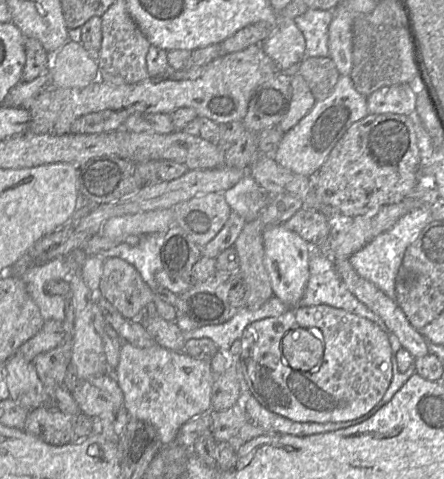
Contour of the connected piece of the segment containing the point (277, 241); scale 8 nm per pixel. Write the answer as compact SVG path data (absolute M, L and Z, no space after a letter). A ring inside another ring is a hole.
M283 224L268 227L263 233L264 266L269 275L274 295L287 307L295 308L301 300L309 279L309 261L314 248L297 233Z

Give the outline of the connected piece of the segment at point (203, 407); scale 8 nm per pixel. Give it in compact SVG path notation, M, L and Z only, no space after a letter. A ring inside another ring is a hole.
M122 342L114 377L123 392L123 407L129 417L153 425L163 446L174 443L183 424L211 410L212 386L216 379L211 365L184 351L168 350L156 343L149 348L139 348Z

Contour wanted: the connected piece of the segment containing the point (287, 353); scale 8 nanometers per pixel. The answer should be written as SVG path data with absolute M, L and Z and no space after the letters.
M297 328L284 335L282 351L291 368L309 371L321 363L324 344L308 329Z

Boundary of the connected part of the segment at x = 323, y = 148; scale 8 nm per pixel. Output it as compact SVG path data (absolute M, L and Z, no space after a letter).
M340 75L331 94L324 100L316 101L311 111L305 115L293 128L284 133L277 151L274 154L274 160L281 167L293 173L307 177L314 177L326 161L334 146L348 130L348 128L353 123L366 117L368 114L367 97L363 96L355 89L350 75Z

